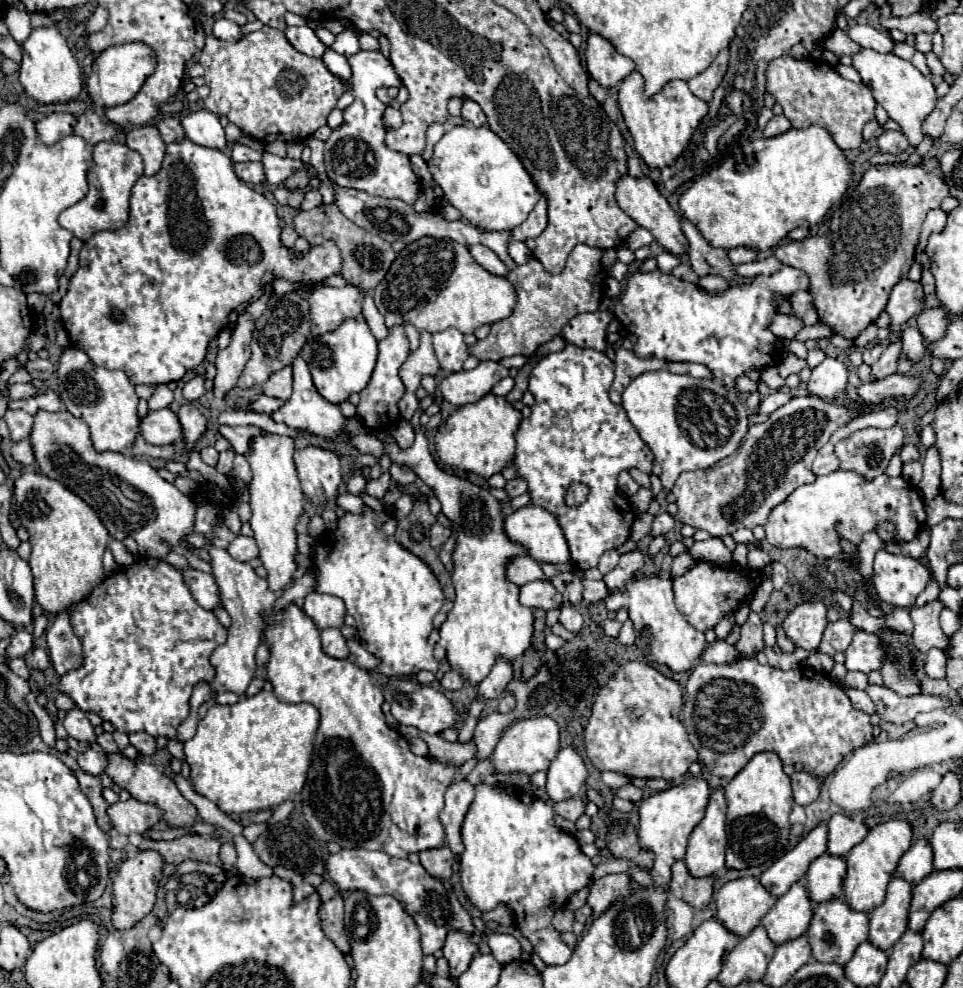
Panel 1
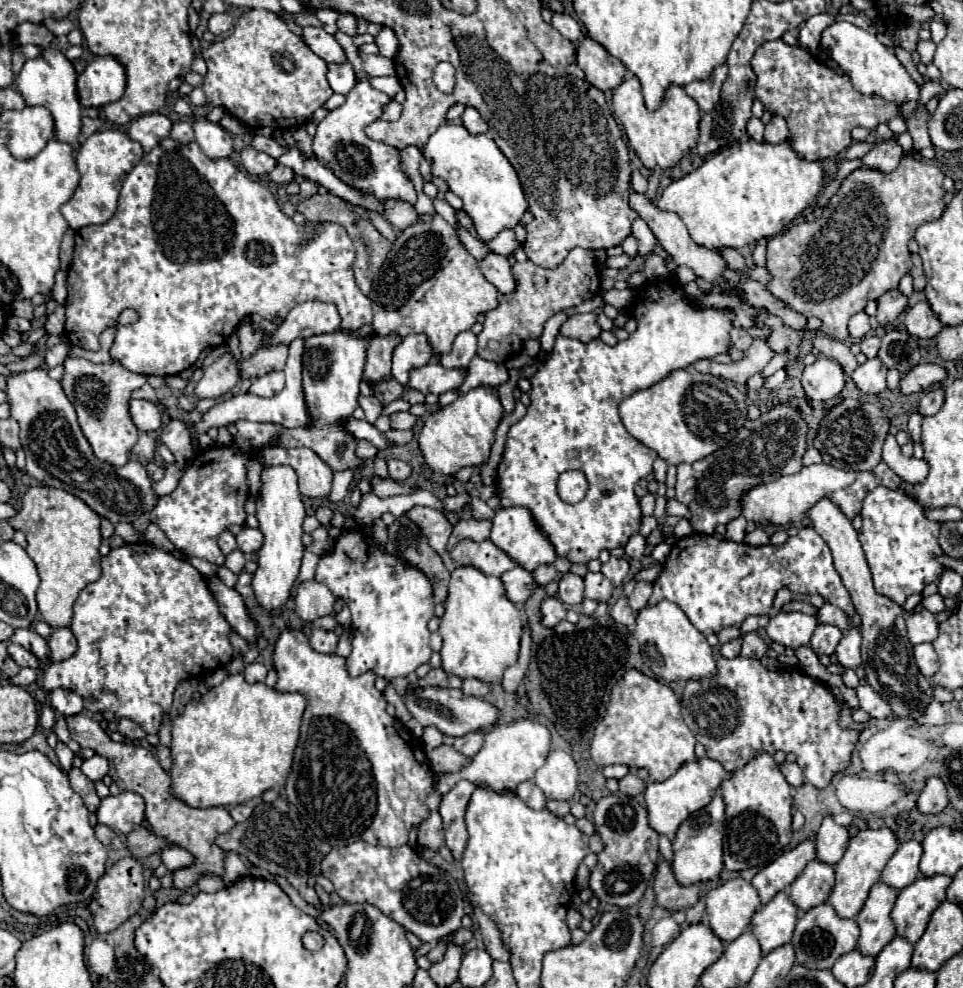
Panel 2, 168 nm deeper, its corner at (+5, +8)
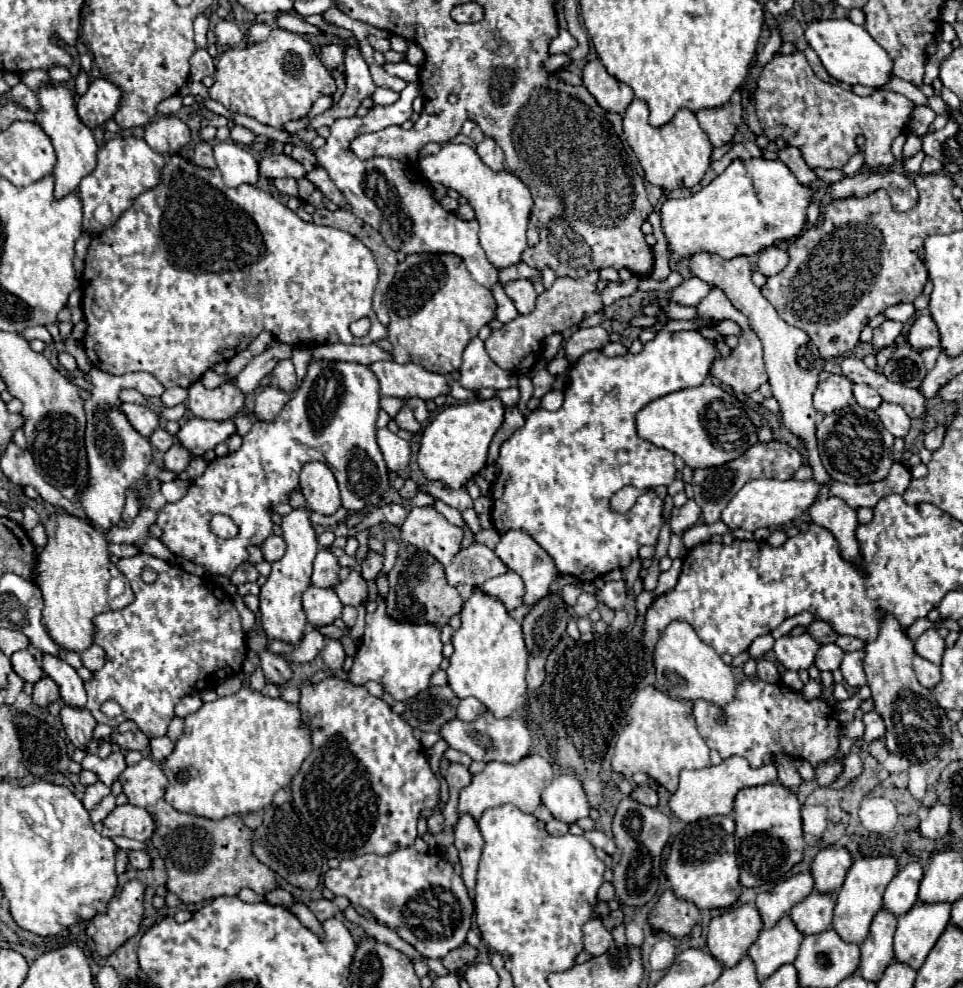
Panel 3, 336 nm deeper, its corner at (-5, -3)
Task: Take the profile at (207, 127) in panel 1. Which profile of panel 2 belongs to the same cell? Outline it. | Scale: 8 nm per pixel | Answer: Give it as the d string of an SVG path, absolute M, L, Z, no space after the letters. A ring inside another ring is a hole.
M196 116L192 120L196 142L202 152L210 158L228 158L232 152L232 136L220 124L210 122L206 116Z

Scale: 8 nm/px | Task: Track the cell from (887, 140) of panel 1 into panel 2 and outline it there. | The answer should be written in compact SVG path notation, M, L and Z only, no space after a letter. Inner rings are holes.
M892 134L888 138L878 140L874 144L874 148L862 158L862 162L868 168L878 168L882 172L892 172L898 166L898 162L902 160L902 156L904 156L904 150L900 148L896 136Z

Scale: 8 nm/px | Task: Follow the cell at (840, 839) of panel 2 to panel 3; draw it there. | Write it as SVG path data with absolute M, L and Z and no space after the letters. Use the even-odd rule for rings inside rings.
M844 847L822 849L814 857L812 867L810 867L810 873L814 877L814 889L818 893L836 895L850 867L852 867L852 857Z

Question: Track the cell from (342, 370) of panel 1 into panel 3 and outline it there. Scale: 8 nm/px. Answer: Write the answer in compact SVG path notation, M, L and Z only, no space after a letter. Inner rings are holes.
M312 361L308 365L306 377L300 387L294 391L292 399L286 403L284 411L280 411L274 421L256 421L250 433L242 439L242 447L236 453L228 453L226 457L214 459L202 477L194 479L188 487L184 499L176 503L166 503L158 511L156 525L162 529L160 541L174 553L196 565L202 565L206 571L214 575L230 577L236 567L248 561L248 547L260 547L272 533L272 515L274 505L288 503L290 493L300 489L298 475L302 467L310 461L320 461L332 467L340 489L342 507L346 511L370 511L376 509L384 491L390 487L388 467L384 463L382 451L376 443L376 419L380 411L380 391L378 381L372 375L368 365L360 363L332 363L332 361ZM214 515L228 515L238 525L238 535L232 539L220 539L210 529L210 519Z

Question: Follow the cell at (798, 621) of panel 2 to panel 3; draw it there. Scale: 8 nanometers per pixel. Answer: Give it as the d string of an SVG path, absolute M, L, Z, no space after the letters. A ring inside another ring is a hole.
M802 633L798 637L786 635L774 643L774 653L778 663L784 665L784 669L800 671L808 669L814 663L818 647L820 645L808 633Z

